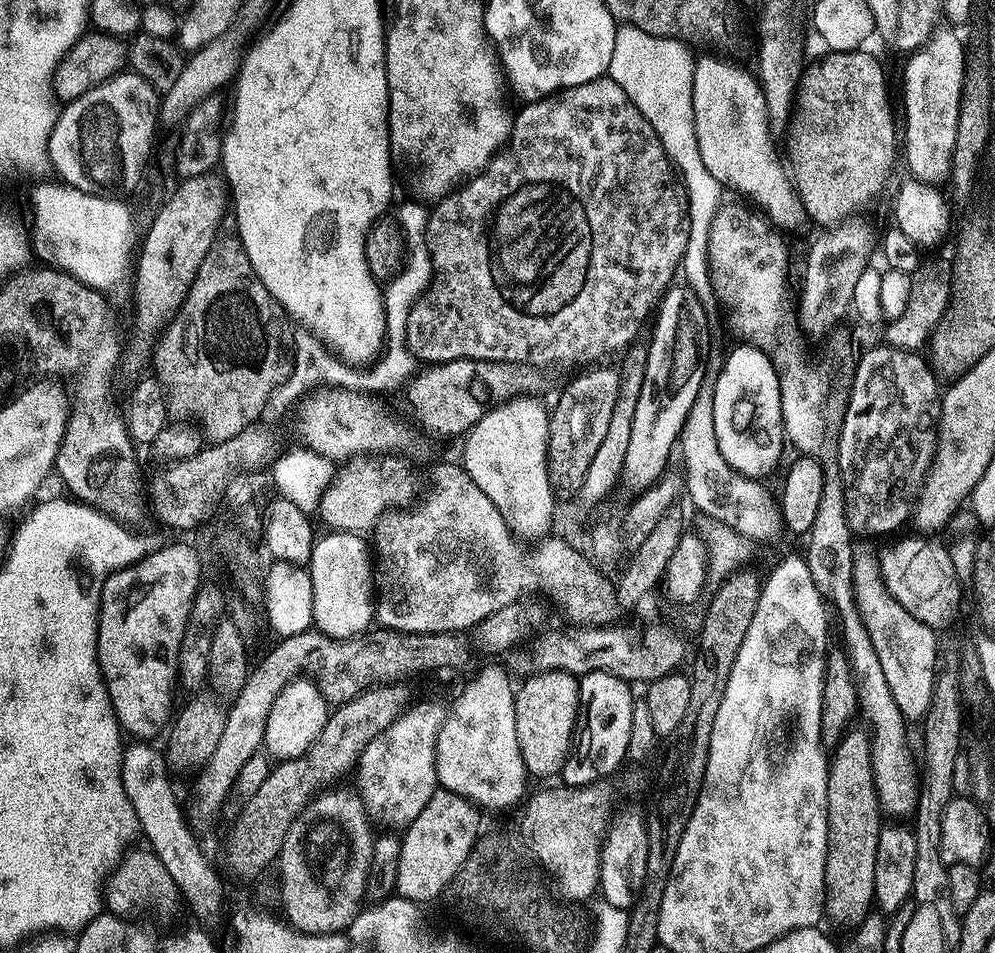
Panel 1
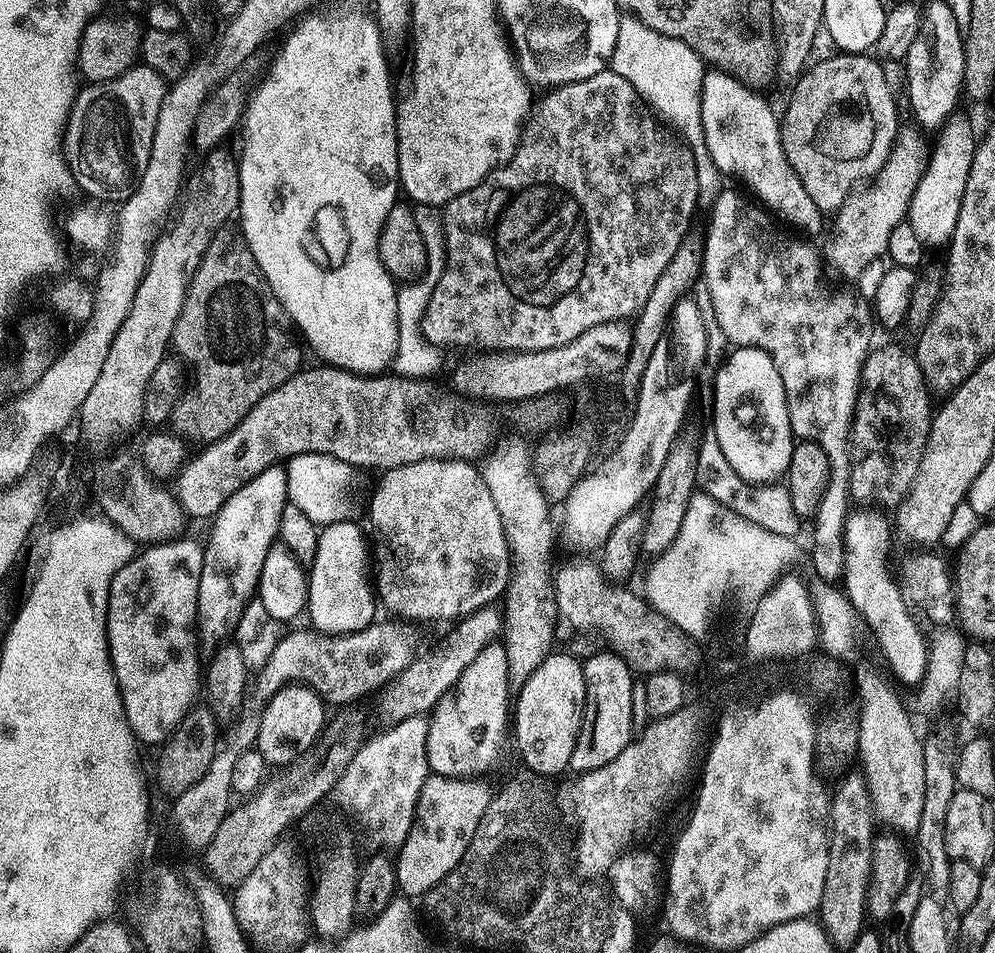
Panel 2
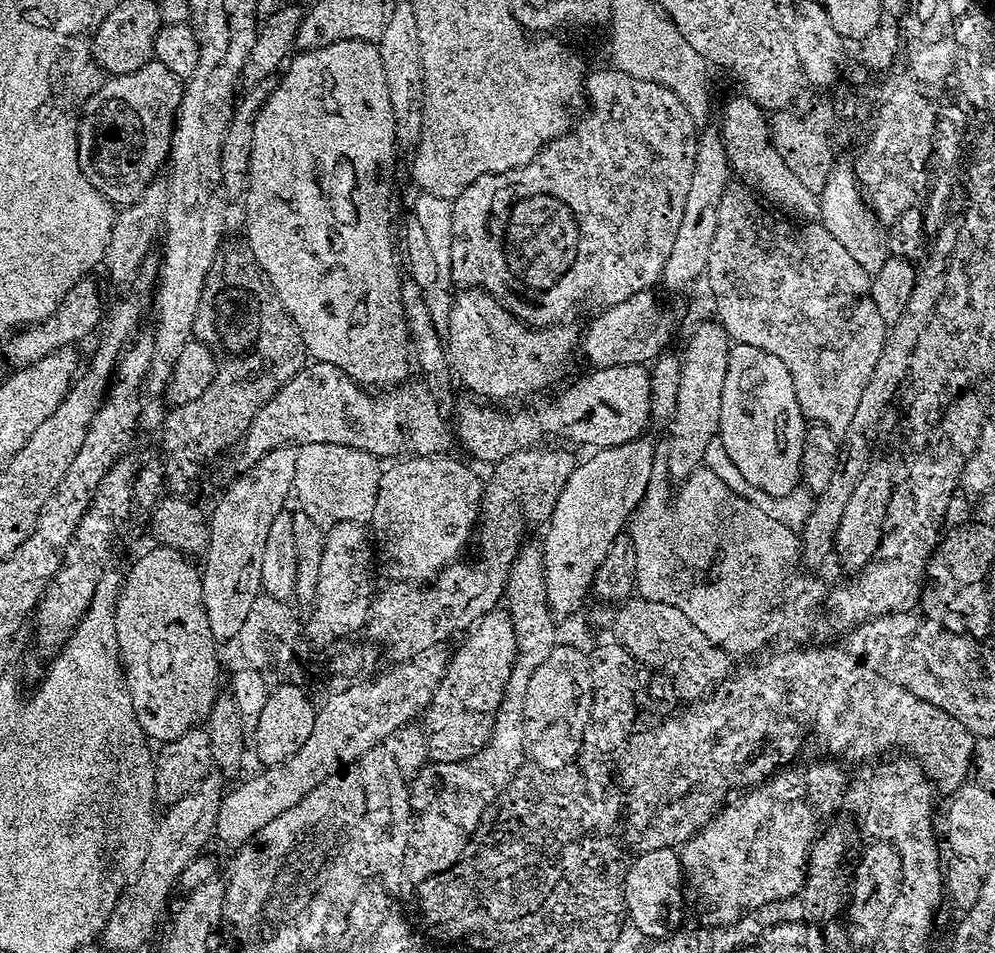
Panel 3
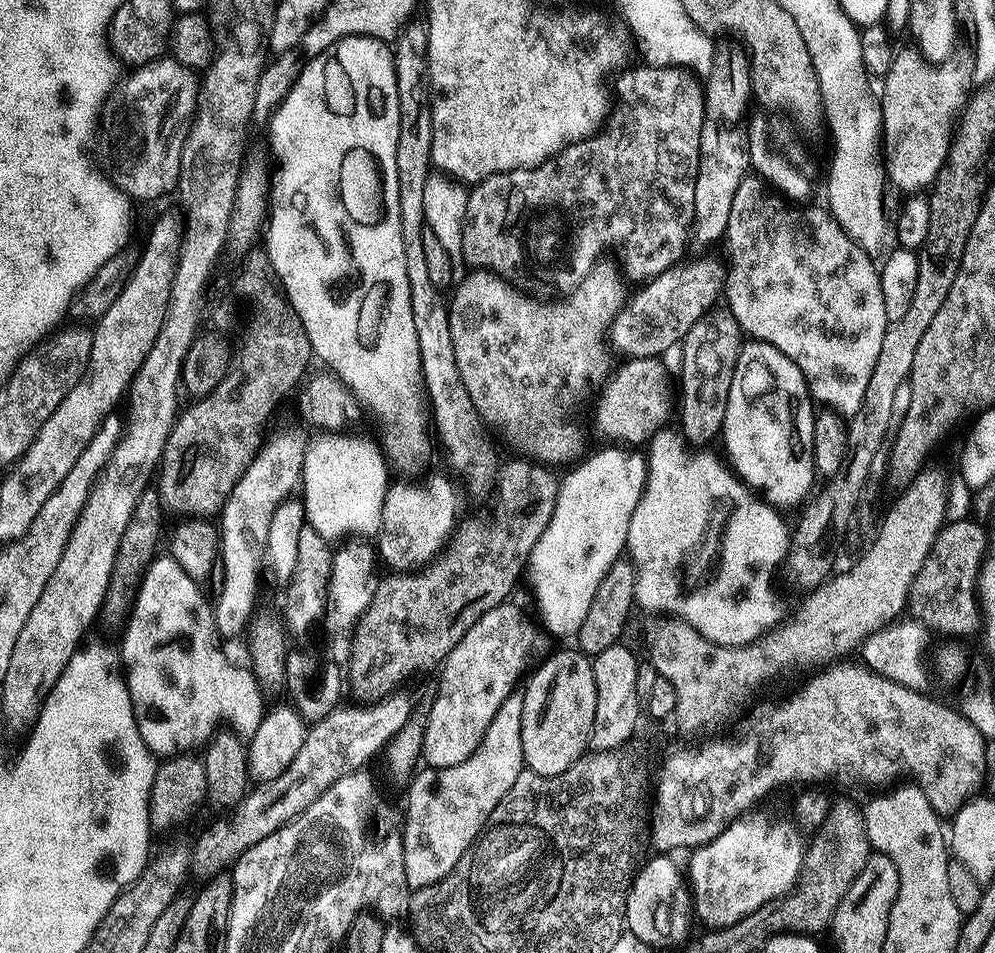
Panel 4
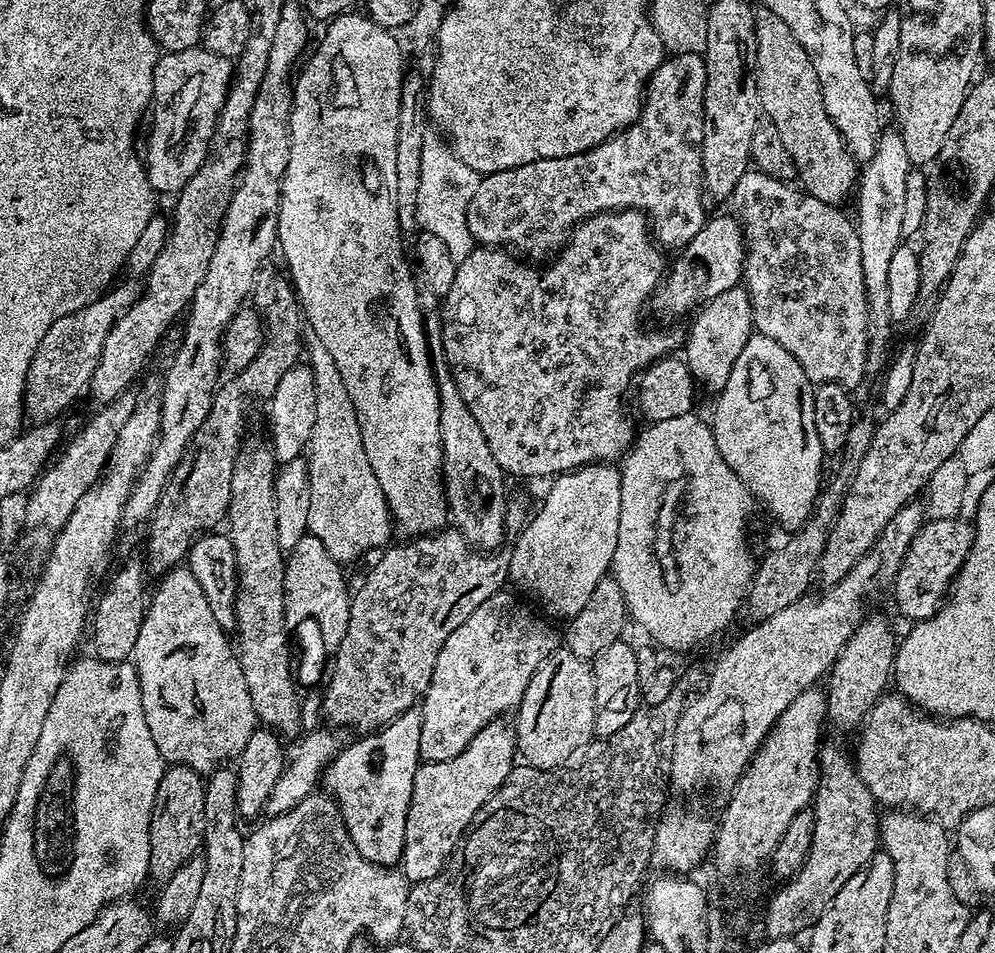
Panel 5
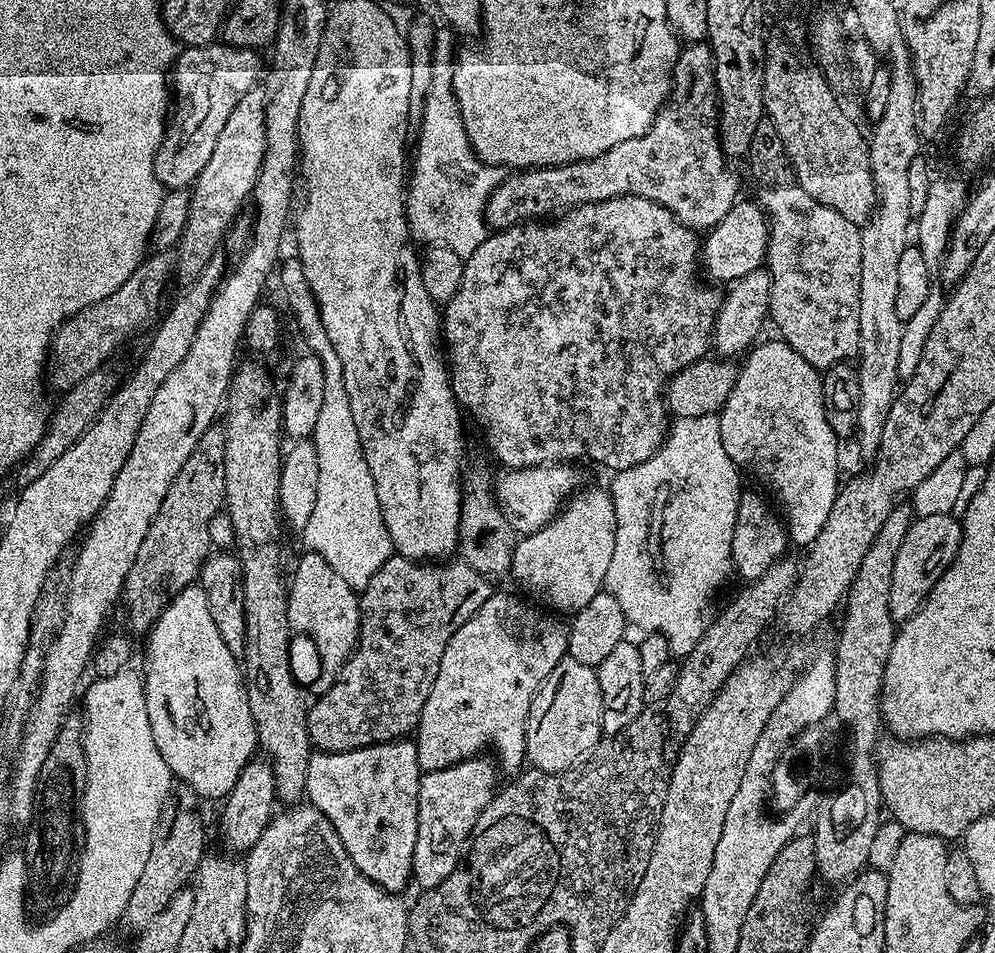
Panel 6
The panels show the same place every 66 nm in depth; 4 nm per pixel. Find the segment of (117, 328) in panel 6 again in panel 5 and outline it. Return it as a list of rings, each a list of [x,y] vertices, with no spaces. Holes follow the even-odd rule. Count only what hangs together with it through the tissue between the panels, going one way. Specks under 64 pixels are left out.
[[[132,278],[125,281],[125,284],[109,287],[98,299],[82,306],[82,310],[58,318],[58,322],[46,330],[42,342],[38,342],[24,383],[24,411],[33,425],[63,417],[63,412],[79,398],[80,391],[83,393],[87,389],[94,370],[100,365],[106,334],[110,334],[114,322],[140,299],[141,285]]]

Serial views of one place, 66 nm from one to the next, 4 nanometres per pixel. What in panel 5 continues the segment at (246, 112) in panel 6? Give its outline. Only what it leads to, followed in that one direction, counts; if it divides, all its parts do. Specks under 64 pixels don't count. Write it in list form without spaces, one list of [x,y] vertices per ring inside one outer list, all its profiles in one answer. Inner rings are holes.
[[[229,139],[221,143],[218,152],[213,151],[205,163],[197,170],[175,197],[176,209],[170,212],[168,241],[162,246],[154,266],[142,284],[140,299],[130,306],[114,322],[106,342],[102,342],[100,365],[94,370],[87,391],[97,400],[97,405],[108,404],[118,394],[133,387],[136,375],[143,370],[152,351],[160,344],[160,339],[168,332],[168,327],[191,305],[192,296],[198,290],[210,258],[214,258],[214,246],[218,242],[220,224],[224,220],[232,195],[236,192],[238,177],[244,167],[246,148],[239,139]]]

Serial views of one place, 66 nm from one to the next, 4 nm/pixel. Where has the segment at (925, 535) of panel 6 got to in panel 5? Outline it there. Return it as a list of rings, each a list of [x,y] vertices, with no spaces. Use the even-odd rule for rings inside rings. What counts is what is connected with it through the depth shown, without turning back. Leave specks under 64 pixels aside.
[[[964,518],[953,520],[929,519],[920,528],[906,552],[906,558],[895,571],[896,608],[908,622],[929,620],[944,603],[952,586],[952,581],[960,573],[960,567],[970,554],[974,542],[974,528]]]

